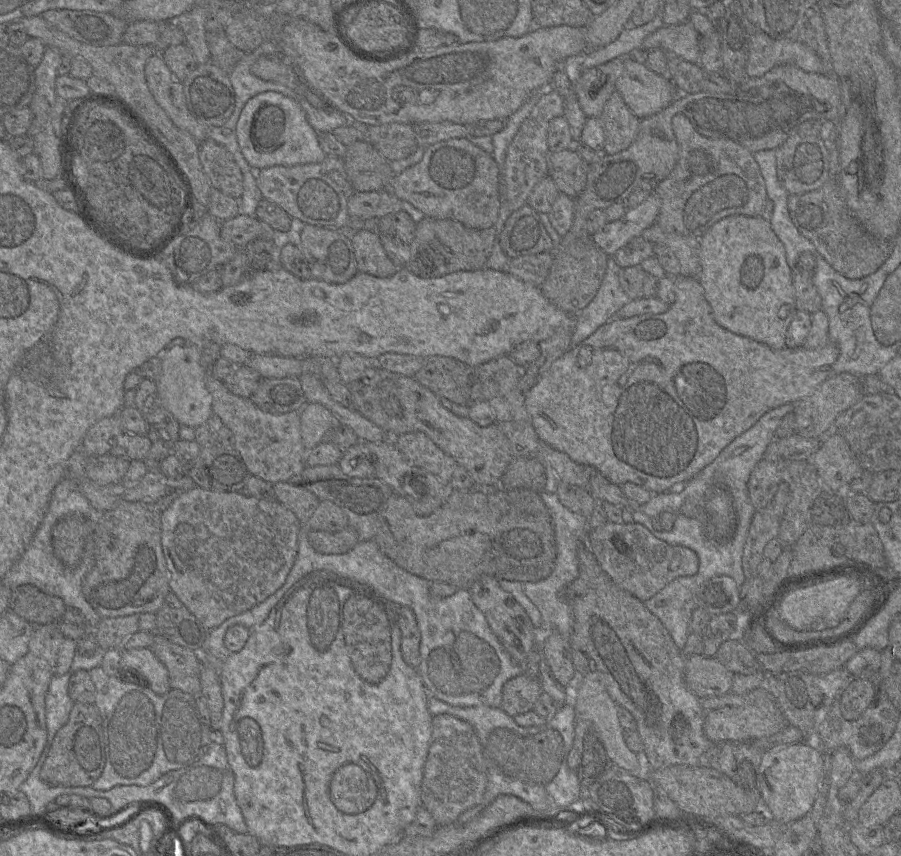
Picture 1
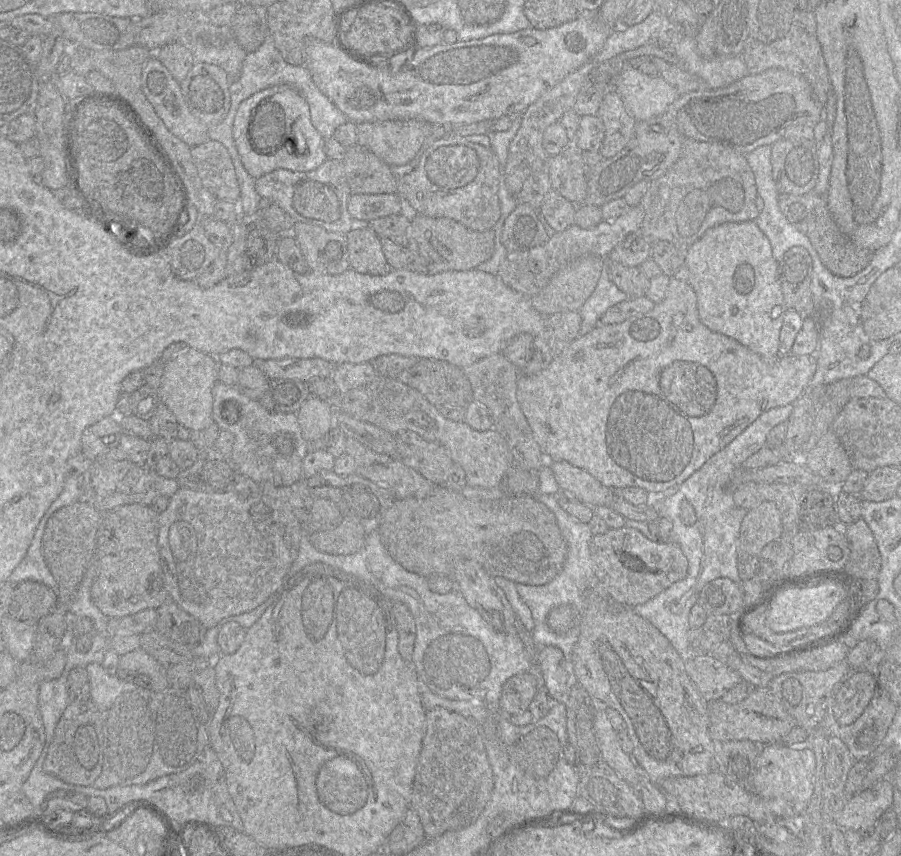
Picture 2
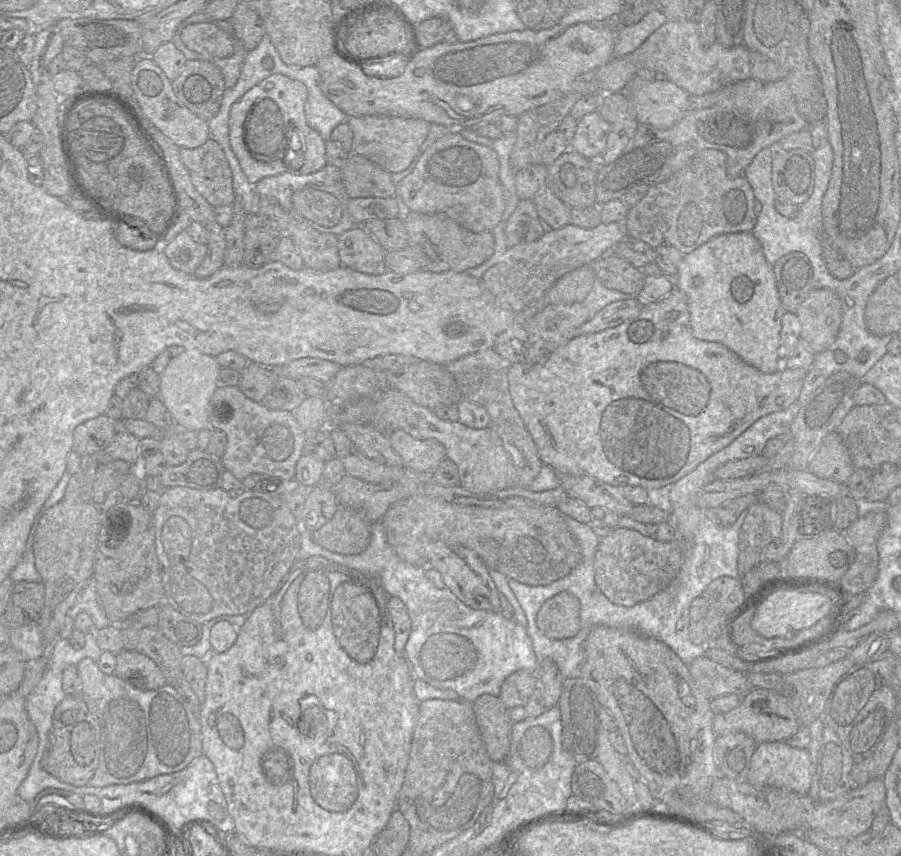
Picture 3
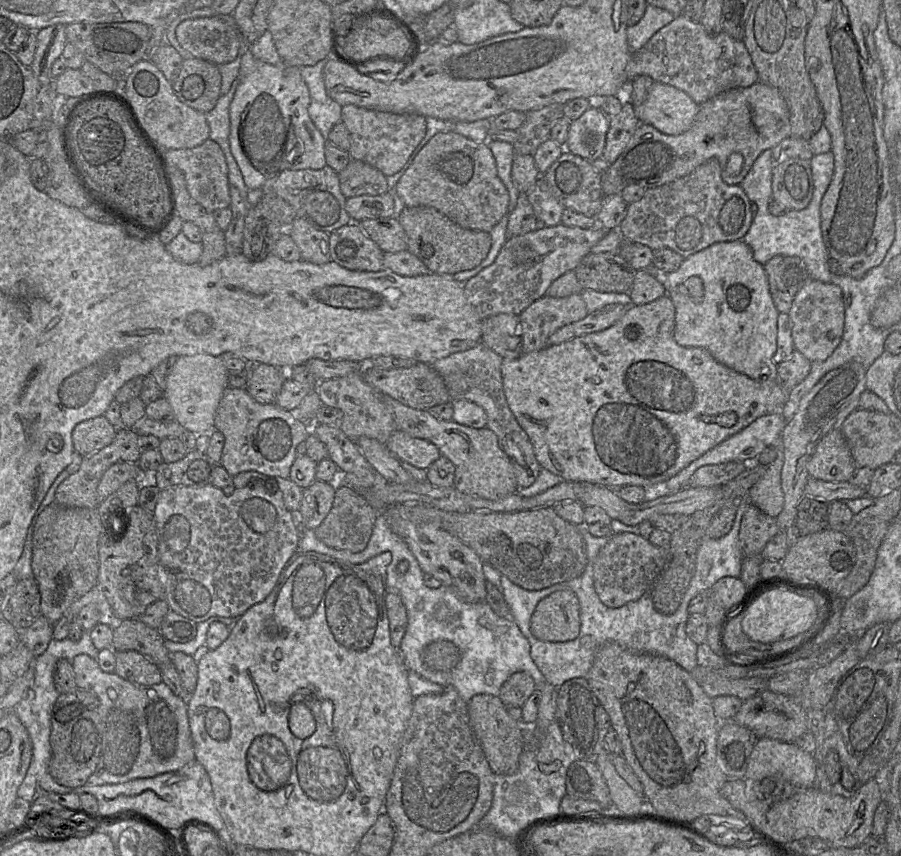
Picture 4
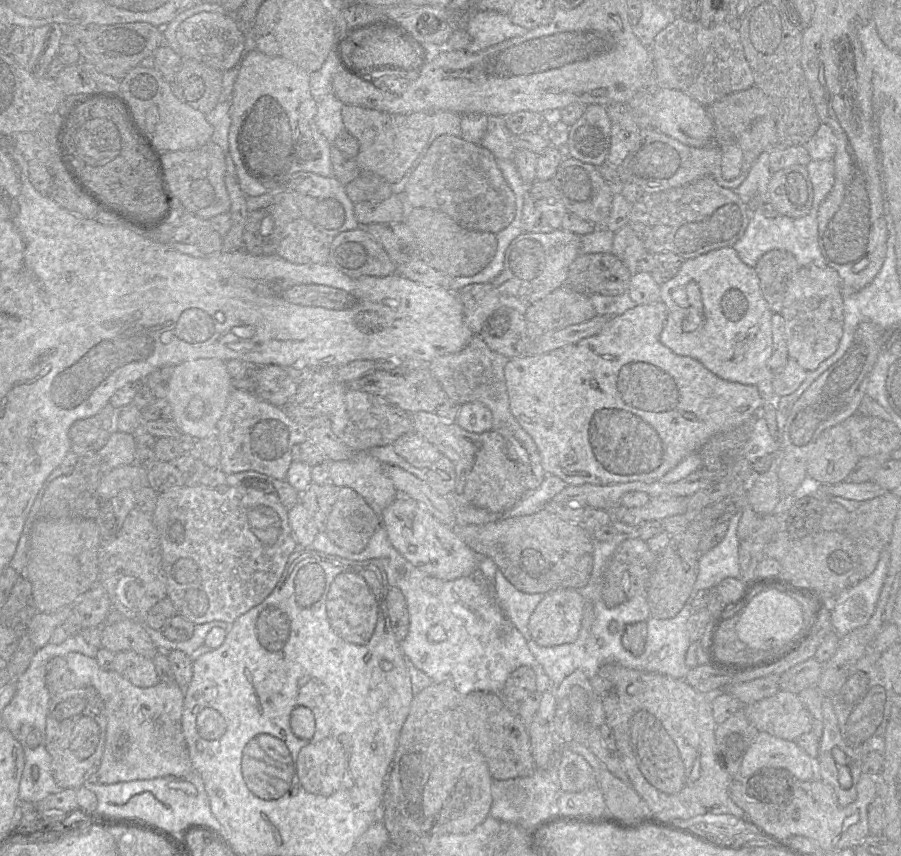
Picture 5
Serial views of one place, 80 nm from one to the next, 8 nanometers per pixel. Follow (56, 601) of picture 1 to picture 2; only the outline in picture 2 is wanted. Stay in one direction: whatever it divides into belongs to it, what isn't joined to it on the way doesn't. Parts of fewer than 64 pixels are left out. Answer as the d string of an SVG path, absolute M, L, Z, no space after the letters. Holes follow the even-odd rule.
M22 581L14 584L8 616L20 621L39 622L55 609L57 603L56 590L41 582Z

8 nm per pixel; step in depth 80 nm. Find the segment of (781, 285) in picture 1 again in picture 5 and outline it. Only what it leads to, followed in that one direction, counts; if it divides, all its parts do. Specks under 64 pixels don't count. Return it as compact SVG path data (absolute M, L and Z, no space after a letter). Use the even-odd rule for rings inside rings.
M732 246L711 250L695 258L686 259L678 272L660 284L660 300L668 309L667 320L660 335L660 341L675 354L689 356L700 361L708 370L718 377L746 385L755 386L761 397L759 414L767 421L772 437L778 437L776 421L776 395L772 388L773 371L768 367L768 360L772 355L772 315L761 289L759 278L754 267L745 264ZM694 281L701 291L702 313L700 308L694 309L687 303L685 286ZM695 315L701 318L699 327L690 330L688 320L693 321Z

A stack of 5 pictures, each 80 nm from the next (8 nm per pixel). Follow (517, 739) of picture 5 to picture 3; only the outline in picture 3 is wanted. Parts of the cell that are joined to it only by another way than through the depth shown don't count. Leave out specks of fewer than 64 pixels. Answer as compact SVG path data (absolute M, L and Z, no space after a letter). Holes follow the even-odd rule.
M482 695L473 703L476 723L486 751L493 762L503 761L510 751L512 723L499 696Z

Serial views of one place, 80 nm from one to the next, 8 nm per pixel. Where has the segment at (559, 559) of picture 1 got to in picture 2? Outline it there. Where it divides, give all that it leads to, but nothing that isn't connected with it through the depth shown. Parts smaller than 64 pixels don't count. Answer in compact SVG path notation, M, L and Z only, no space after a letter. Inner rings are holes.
M536 493L534 496L555 515L560 531L567 543L568 553L562 571L553 580L538 586L515 583L516 589L521 599L531 610L535 624L531 635L536 648L556 646L563 651L566 658L570 658L573 648L578 641L582 616L586 610L585 590L589 587L590 578L595 575L590 555L590 543L593 534L589 524L570 515L559 505L556 495ZM563 604L570 605L575 609L575 624L568 632L556 634L547 625L547 616L551 609Z

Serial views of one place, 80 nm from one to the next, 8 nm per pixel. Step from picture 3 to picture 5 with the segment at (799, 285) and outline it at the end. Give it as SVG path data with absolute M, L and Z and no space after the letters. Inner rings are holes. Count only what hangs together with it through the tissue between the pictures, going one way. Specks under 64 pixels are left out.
M774 249L765 253L754 268L770 310L780 313L787 286L800 268L797 260L788 251Z

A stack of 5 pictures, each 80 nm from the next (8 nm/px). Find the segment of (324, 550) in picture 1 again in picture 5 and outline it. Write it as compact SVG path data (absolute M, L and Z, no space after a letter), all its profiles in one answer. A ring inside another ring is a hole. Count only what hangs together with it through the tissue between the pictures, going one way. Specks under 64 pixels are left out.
M338 487L337 499L324 524L323 533L339 548L359 553L380 526L377 515L354 490Z

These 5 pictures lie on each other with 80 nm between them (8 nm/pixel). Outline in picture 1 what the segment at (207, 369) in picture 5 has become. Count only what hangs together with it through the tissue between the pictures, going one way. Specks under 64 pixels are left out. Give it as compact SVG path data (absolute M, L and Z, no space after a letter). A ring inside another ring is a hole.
M190 344L187 347L172 347L157 356L162 361L160 376L155 381L159 405L168 410L180 425L192 428L206 424L213 414L212 397L205 383L208 370L203 365L201 348Z

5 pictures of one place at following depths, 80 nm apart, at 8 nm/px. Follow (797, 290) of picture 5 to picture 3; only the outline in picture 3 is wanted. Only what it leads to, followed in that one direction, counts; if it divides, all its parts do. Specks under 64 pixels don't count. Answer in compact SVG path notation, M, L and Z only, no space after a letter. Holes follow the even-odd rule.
M827 288L810 290L795 314L801 324L800 339L814 354L827 350L835 341L842 322L841 302L835 292Z

